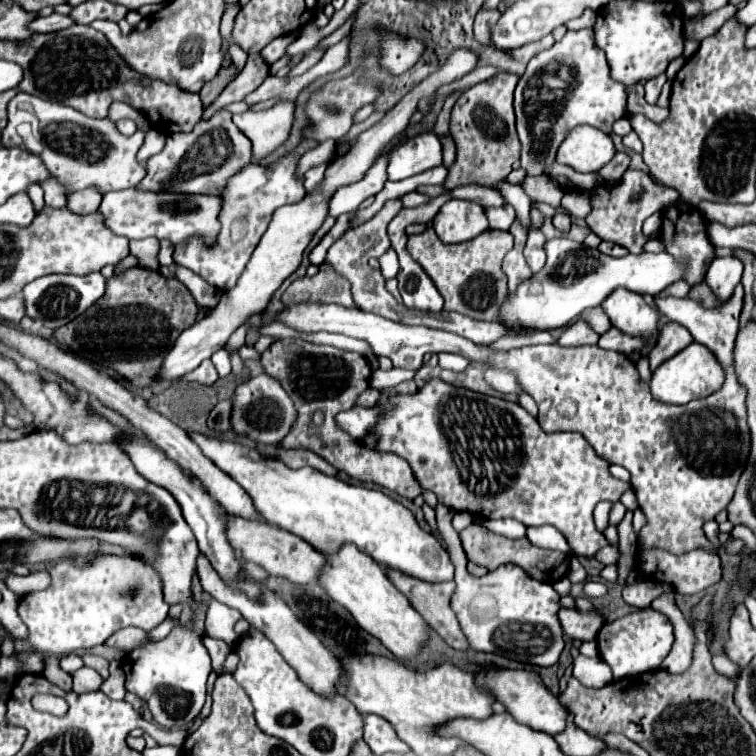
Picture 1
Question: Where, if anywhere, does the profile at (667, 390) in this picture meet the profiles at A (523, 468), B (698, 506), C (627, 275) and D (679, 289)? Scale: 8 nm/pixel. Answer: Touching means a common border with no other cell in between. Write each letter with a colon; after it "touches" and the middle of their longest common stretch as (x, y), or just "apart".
A: apart
B: touches (698, 398)
C: apart
D: apart

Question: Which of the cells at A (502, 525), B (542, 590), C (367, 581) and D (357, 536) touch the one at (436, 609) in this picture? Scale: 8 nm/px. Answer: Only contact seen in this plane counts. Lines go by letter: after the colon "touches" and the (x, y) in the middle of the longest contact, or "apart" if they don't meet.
A: apart
B: touches (456, 616)
C: touches (406, 597)
D: touches (415, 577)

